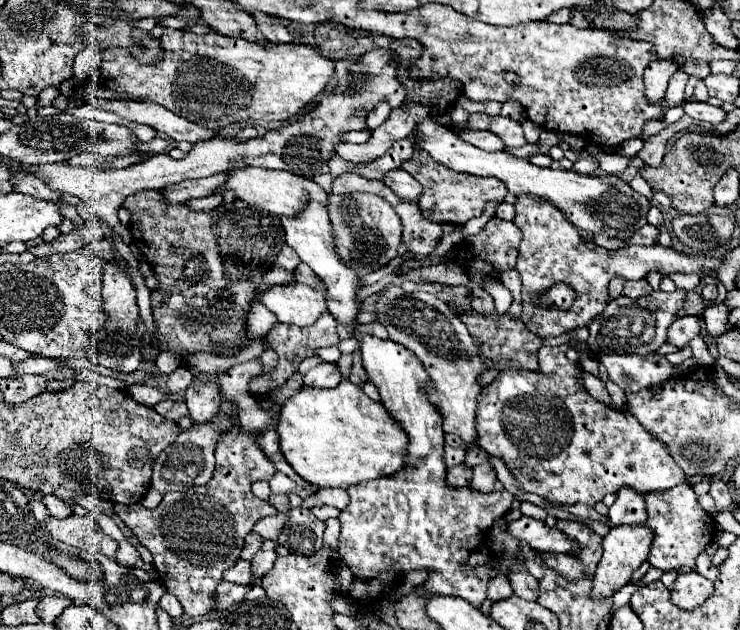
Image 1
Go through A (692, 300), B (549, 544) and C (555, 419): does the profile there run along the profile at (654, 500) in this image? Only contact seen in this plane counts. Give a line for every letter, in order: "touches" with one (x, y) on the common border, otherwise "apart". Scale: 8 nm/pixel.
A: apart
B: apart
C: touches (665, 489)

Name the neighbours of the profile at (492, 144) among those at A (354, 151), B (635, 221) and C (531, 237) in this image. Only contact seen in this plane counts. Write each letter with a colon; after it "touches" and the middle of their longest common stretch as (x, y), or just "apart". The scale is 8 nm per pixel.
A: apart
B: touches (477, 145)
C: apart

